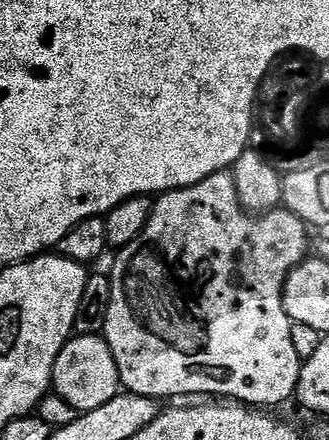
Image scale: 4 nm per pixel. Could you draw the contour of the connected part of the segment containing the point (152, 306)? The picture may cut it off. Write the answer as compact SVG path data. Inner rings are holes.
M225 170L222 172L216 172L210 178L206 178L202 182L198 182L194 186L189 188L175 188L172 192L163 193L153 203L152 213L150 218L146 222L146 226L142 230L142 234L138 234L138 238L134 238L134 242L130 242L125 248L119 249L115 253L116 265L113 266L112 272L110 271L110 279L112 282L112 297L110 298L110 310L106 314L106 322L104 323L103 337L108 341L108 349L112 352L112 357L116 363L116 369L120 375L121 385L127 391L138 394L139 396L151 396L153 398L161 398L160 396L196 396L192 398L227 398L232 402L239 402L249 406L259 406L264 410L272 410L275 404L284 404L289 399L290 401L295 397L296 387L298 386L298 378L300 377L300 369L302 367L302 361L298 350L294 350L294 338L292 337L292 325L294 321L288 316L288 311L284 305L284 284L288 281L289 274L294 269L303 264L306 257L310 252L310 240L308 244L308 232L310 232L309 225L305 224L302 218L298 218L294 213L288 211L287 208L281 206L272 209L271 212L262 212L259 214L253 214L244 209L240 204L238 198L238 190L234 186L234 178L231 171Z

